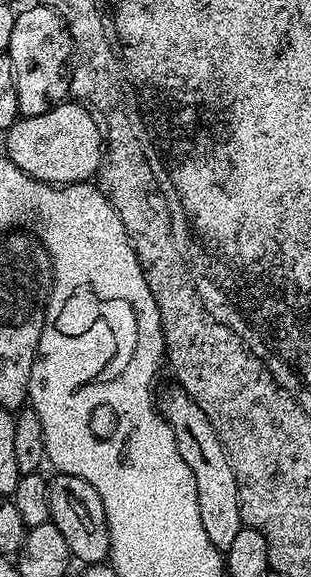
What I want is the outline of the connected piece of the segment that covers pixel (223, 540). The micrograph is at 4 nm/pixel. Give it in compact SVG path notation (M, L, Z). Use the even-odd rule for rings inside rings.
M171 385L158 395L160 416L170 425L170 433L174 433L174 441L178 445L178 453L186 465L190 465L190 473L194 473L194 485L198 485L198 514L202 517L202 525L206 529L206 537L221 553L227 553L234 537L238 537L240 528L244 526L240 512L238 485L232 472L230 461L226 457L226 449L222 449L222 441L218 441L218 433L214 433L214 425L210 425L210 417L198 409L198 405L179 385Z

